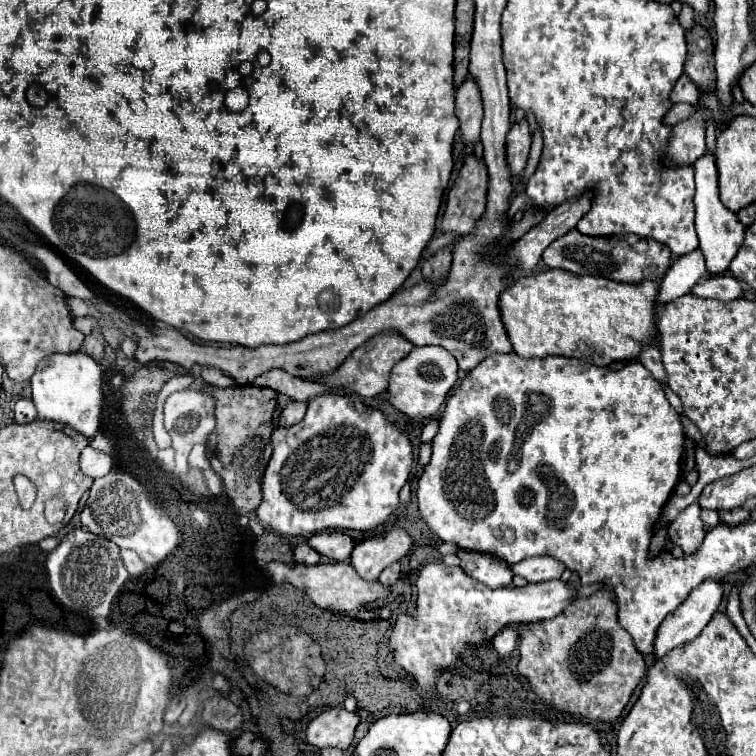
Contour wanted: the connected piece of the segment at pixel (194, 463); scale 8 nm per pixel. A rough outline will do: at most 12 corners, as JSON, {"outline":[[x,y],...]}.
{"outline":[[206,446],[192,448],[188,464],[200,470],[210,468]]}

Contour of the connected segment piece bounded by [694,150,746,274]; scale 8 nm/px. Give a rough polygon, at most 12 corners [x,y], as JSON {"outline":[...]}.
{"outline":[[716,152],[696,170],[696,232],[710,274],[728,270],[746,226],[718,194]]}

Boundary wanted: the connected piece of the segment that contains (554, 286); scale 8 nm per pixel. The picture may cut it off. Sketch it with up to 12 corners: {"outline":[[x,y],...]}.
{"outline":[[518,276],[500,314],[520,358],[636,360],[658,282]]}

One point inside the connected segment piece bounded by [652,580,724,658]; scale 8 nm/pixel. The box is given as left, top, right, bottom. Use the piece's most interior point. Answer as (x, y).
(684, 624)

